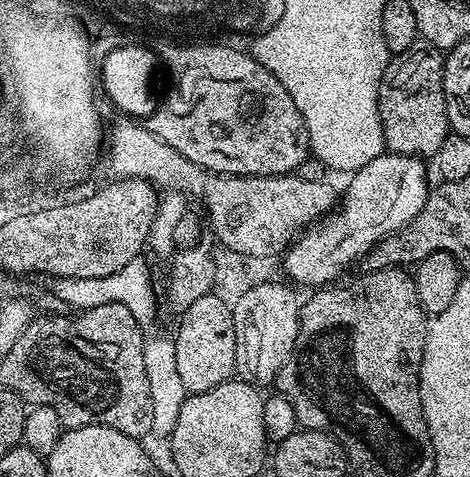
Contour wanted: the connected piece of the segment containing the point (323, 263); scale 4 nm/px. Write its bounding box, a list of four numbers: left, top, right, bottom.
[281,153,429,289]

